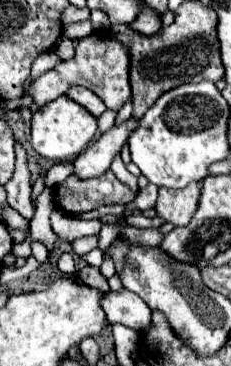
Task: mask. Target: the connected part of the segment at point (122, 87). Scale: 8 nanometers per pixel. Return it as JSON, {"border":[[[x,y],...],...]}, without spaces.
{"border":[[[97,31],[85,39],[75,41],[75,57],[69,61],[61,61],[51,71],[43,73],[35,81],[31,81],[27,95],[37,103],[45,105],[53,101],[55,97],[69,91],[69,87],[81,85],[93,91],[101,101],[107,105],[107,109],[119,111],[121,105],[131,97],[129,93],[129,49],[119,43],[115,37],[111,37],[107,31]]]}

